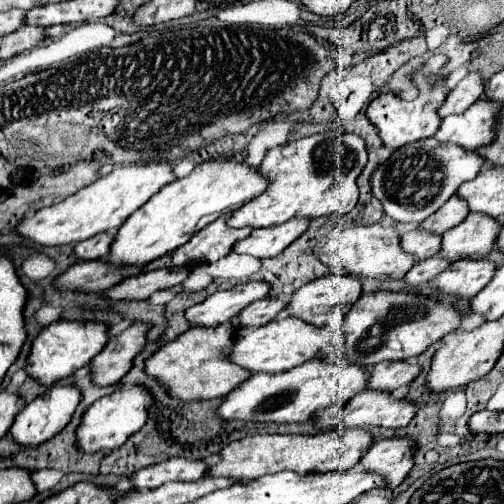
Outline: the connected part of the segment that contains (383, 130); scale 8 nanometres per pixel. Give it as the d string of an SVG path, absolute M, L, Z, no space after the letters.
M433 55L431 59L427 59L415 73L411 73L411 81L413 87L417 91L417 95L413 99L403 99L401 95L387 91L381 93L379 97L375 97L369 107L367 107L367 119L377 127L383 145L387 145L389 149L399 149L401 145L413 143L417 139L423 137L433 137L435 131L441 125L441 117L437 113L437 109L445 103L447 95L451 93L451 87L447 85L447 73L445 73L445 63L447 57L445 55Z

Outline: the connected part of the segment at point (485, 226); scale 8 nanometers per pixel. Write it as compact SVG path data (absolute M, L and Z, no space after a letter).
M469 213L465 221L443 233L439 255L447 261L483 259L493 249L501 231L501 223L485 213Z

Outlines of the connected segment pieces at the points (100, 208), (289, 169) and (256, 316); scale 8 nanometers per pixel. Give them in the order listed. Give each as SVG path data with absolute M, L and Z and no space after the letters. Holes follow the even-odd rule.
M145 163L145 165L127 165L127 167L117 167L109 175L99 177L95 183L79 189L77 193L69 195L65 201L43 207L35 213L27 213L25 219L19 223L17 231L39 243L39 245L71 245L79 243L83 239L89 239L97 233L115 233L125 219L143 207L149 197L153 197L161 187L173 183L177 177L173 173L171 163Z
M325 131L297 141L289 141L267 151L261 163L261 173L271 179L271 185L253 201L245 203L229 219L231 227L271 227L293 217L321 217L331 213L349 213L357 205L355 179L367 163L365 139L353 133ZM343 159L343 169L341 169Z
M267 297L267 299L255 301L253 305L245 307L243 313L239 313L235 321L241 327L261 327L261 325L267 325L269 321L273 321L287 305L289 305L289 301Z

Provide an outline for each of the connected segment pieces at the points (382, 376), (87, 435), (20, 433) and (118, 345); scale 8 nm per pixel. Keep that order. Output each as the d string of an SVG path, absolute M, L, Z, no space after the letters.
M381 361L371 369L371 381L367 387L395 391L401 385L409 385L421 373L419 363L409 361Z
M141 385L119 387L115 393L101 397L85 411L85 417L81 419L81 429L77 429L77 437L81 437L81 449L93 453L97 449L111 451L115 447L121 447L133 433L137 433L147 423L151 405L153 405L153 397Z
M53 385L43 395L39 395L31 403L27 403L25 409L15 417L15 423L11 427L13 439L21 441L21 445L25 445L25 447L35 447L41 441L47 441L49 437L57 435L57 431L61 431L71 421L71 415L75 413L79 401L81 401L81 391L77 387L73 387L73 385Z
M139 321L111 339L107 347L97 357L93 357L93 383L101 387L119 383L121 377L133 367L133 359L145 349L149 329L151 323Z

